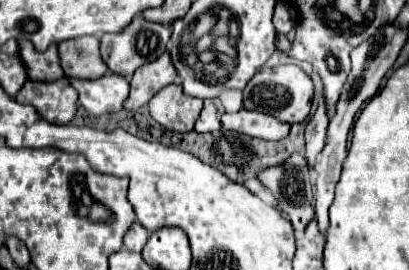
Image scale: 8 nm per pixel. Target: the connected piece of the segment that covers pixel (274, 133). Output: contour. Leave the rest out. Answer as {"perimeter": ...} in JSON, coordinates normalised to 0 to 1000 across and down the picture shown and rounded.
{"perimeter":[[[597,400],[577,422],[543,422],[543,467],[548,481],[572,481],[641,519],[689,519],[709,496],[704,452],[685,452],[660,422]]]}

